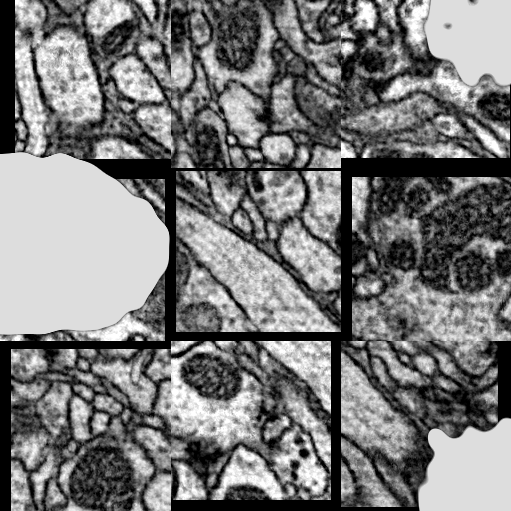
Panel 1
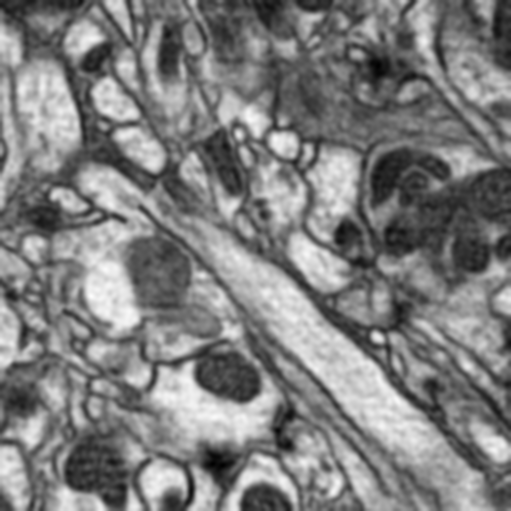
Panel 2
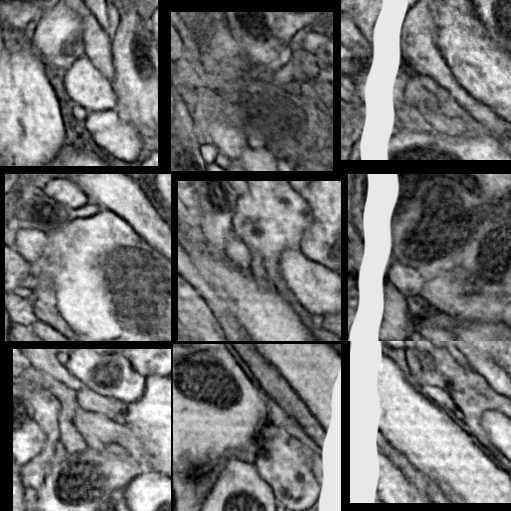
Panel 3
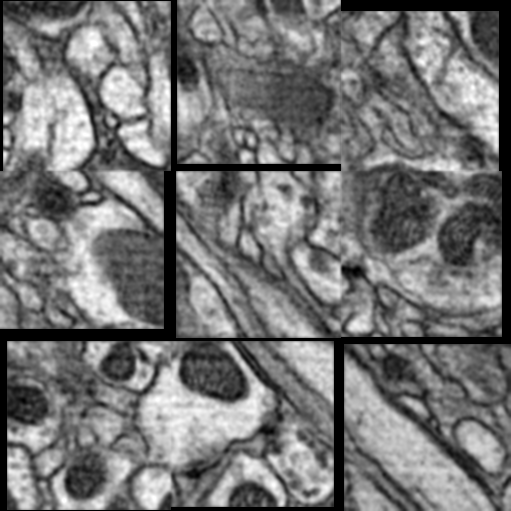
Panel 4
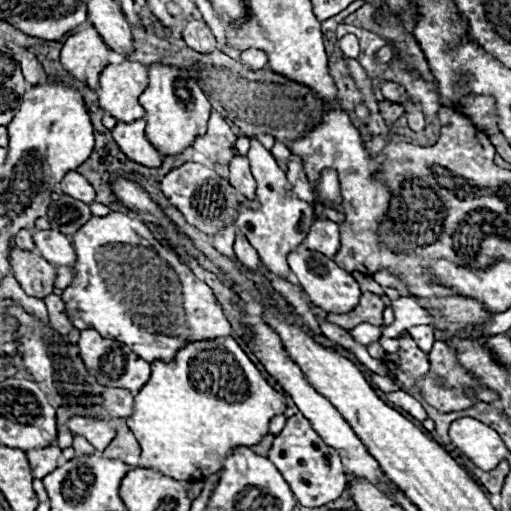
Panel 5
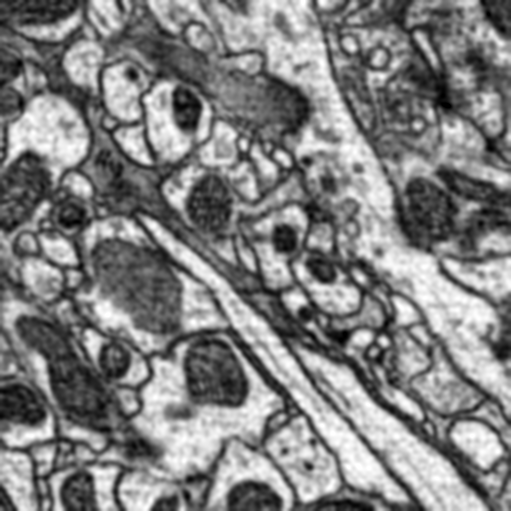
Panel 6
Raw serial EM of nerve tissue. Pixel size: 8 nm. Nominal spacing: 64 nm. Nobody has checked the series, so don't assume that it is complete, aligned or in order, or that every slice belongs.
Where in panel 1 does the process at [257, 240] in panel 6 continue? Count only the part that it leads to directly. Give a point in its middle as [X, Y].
[271, 182]

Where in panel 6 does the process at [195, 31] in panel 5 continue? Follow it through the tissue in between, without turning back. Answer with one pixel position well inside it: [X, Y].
[196, 36]

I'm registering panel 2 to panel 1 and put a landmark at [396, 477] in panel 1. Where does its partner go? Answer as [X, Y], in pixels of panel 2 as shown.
[415, 474]

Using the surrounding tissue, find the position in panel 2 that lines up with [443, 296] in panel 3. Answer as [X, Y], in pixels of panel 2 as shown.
[427, 284]

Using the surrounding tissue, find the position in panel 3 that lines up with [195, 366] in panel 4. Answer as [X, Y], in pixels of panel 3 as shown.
[189, 372]

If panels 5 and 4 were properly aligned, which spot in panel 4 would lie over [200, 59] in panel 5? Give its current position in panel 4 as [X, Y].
[207, 52]

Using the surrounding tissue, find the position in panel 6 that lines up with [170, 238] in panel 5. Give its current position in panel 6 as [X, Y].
[170, 238]

